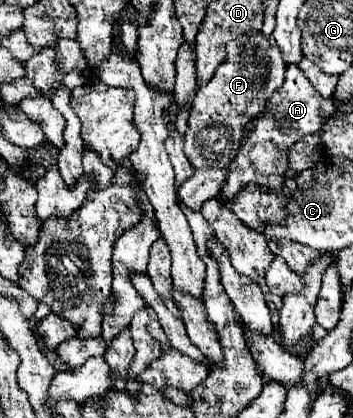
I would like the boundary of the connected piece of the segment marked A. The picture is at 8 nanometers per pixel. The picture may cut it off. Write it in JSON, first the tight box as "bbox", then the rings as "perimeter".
{"bbox":[218,66,336,200],"perimeter":[[[298,66],[286,68],[284,86],[278,88],[272,98],[266,104],[266,110],[252,118],[252,130],[248,130],[248,136],[242,138],[240,152],[236,154],[234,162],[228,168],[226,182],[222,184],[222,190],[218,198],[222,200],[234,200],[238,190],[248,184],[256,184],[264,190],[282,190],[282,182],[286,176],[286,162],[288,162],[288,150],[294,142],[306,138],[308,134],[322,134],[322,122],[334,114],[336,104],[332,100],[320,98],[320,94],[310,86],[306,76]]]}

